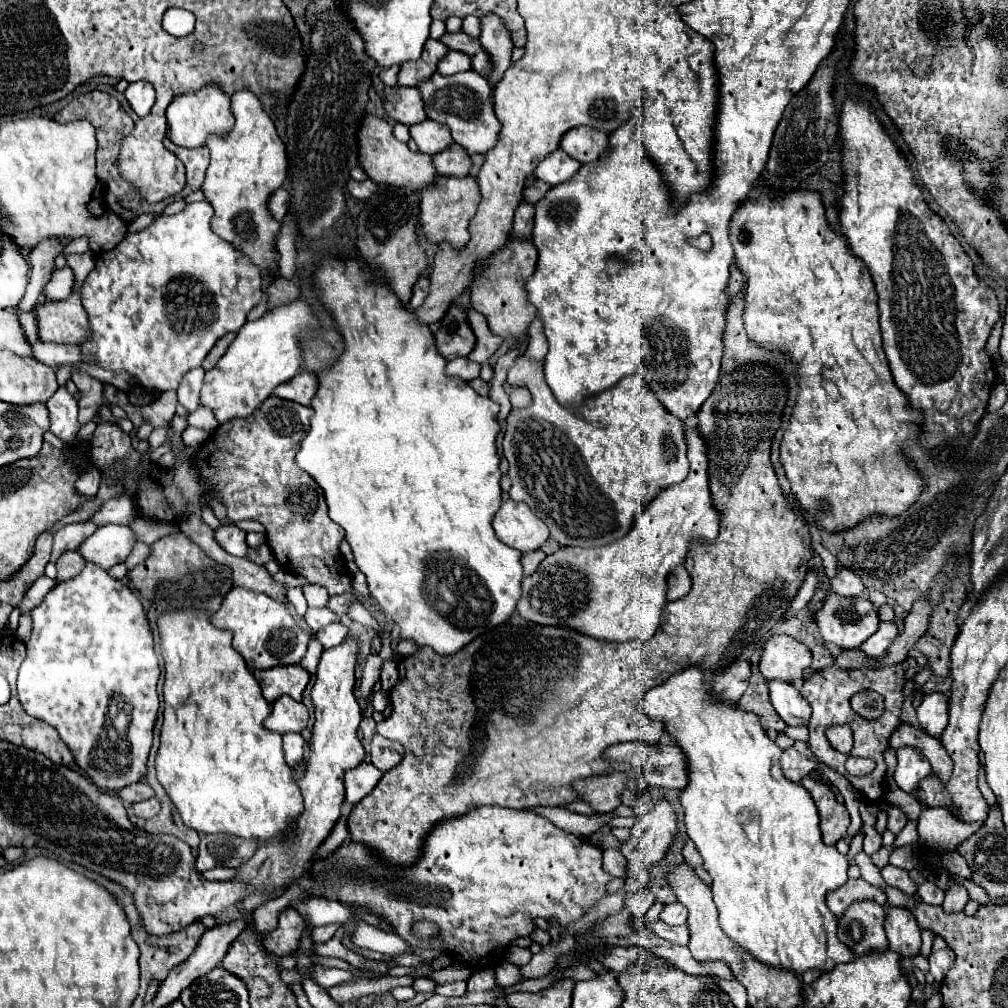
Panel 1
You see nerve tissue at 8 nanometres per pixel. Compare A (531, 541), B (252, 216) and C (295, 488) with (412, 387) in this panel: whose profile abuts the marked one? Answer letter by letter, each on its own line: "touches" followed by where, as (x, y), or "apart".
A: touches (497, 537)
B: apart
C: touches (314, 479)

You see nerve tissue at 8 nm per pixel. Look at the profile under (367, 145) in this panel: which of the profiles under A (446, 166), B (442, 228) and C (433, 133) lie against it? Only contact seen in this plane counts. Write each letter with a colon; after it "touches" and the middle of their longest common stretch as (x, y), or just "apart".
A: touches (434, 166)
B: touches (429, 183)
C: touches (425, 153)

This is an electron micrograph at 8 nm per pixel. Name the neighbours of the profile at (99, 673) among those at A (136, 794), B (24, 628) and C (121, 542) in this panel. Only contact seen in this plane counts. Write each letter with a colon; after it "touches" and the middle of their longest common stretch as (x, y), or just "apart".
A: touches (129, 785)
B: touches (31, 626)
C: touches (97, 566)

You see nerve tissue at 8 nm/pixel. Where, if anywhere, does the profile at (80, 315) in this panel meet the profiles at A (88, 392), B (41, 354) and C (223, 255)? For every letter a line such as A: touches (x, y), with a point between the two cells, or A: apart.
A: apart
B: touches (58, 343)
C: touches (86, 315)

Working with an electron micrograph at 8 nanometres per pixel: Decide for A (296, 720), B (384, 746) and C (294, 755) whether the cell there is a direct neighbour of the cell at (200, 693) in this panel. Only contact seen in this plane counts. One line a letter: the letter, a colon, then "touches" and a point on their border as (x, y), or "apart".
A: touches (266, 727)
B: apart
C: touches (283, 753)

